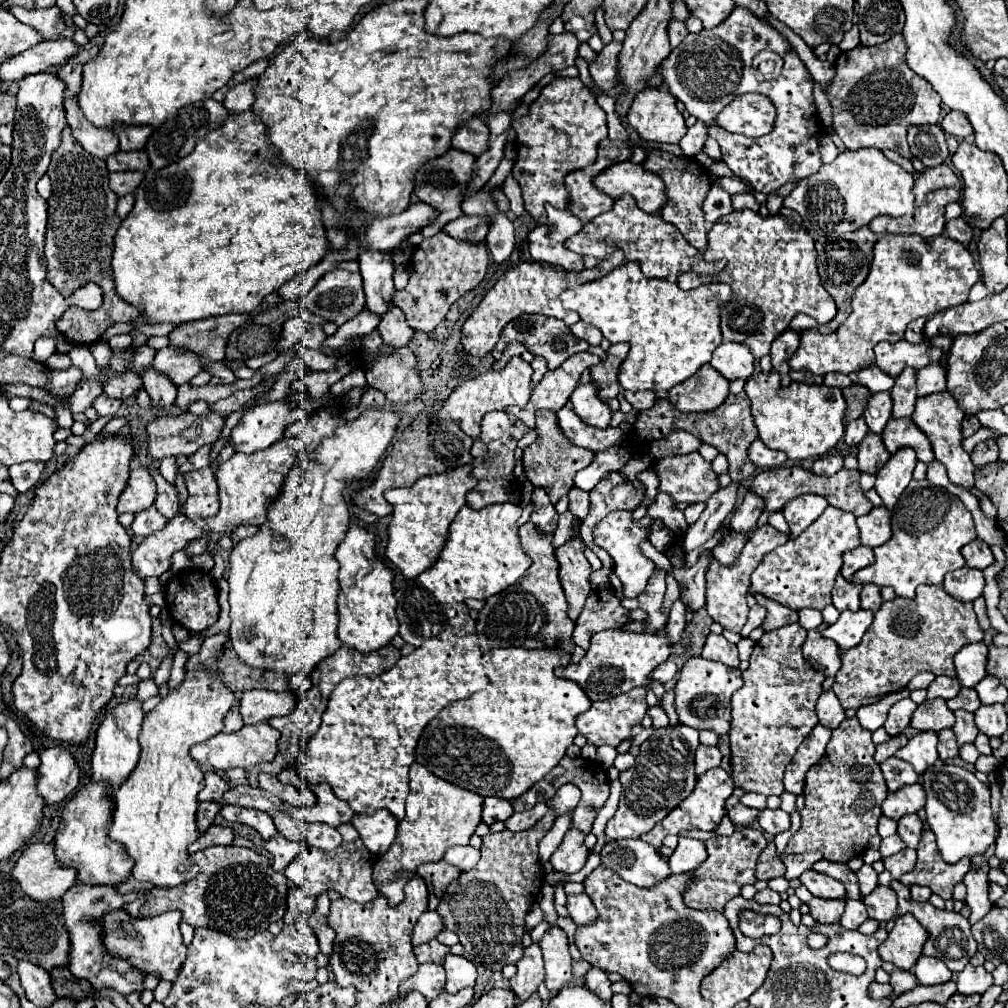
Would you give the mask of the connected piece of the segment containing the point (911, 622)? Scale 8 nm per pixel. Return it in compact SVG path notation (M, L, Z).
M919 586L913 600L895 598L881 604L863 640L841 654L843 666L835 674L833 692L847 710L859 708L863 698L885 696L907 688L909 680L925 670L937 676L955 676L955 652L965 644L981 642L983 634L973 612L973 602L955 600L943 586Z

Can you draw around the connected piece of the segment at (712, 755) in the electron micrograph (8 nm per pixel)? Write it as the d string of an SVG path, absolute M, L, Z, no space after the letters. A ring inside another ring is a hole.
M699 746L695 752L695 774L701 776L703 772L717 768L723 760L723 754L719 748L709 748L709 746Z

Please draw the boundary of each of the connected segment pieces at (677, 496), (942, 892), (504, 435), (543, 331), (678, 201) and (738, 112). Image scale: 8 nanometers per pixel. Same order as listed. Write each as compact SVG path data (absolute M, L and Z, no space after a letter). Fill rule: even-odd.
M699 452L663 458L653 468L661 478L659 490L667 492L675 502L707 502L719 490L711 462L703 460Z
M925 828L917 848L917 866L913 872L903 874L899 880L905 886L913 886L913 884L927 886L933 890L933 894L941 896L943 900L951 900L955 884L963 880L969 868L971 868L969 860L961 860L957 864L943 862L935 844L935 834L929 828Z
M489 412L483 418L481 434L479 438L475 438L473 448L471 448L473 476L477 478L477 486L467 494L467 506L471 506L473 510L481 510L483 506L503 504L507 500L513 504L521 502L521 488L519 488L517 478L513 476L513 468L515 468L517 442L527 432L529 428L509 412Z
M527 314L527 316L519 316L517 320L511 320L511 324L507 324L507 328L503 328L503 332L501 332L501 338L499 338L499 342L493 350L493 358L499 360L501 354L503 354L503 348L507 348L507 344L513 342L513 340L521 342L535 356L543 356L547 360L549 370L559 368L569 356L589 348L589 344L585 344L581 340L575 340L571 336L571 330L565 322L561 322L557 318L547 318L547 316L541 316L541 314Z
M651 150L647 154L647 160L643 162L643 166L649 172L655 172L657 176L661 176L667 186L667 204L661 210L663 220L675 224L691 246L695 246L697 250L703 250L707 246L707 224L703 220L701 204L703 204L703 200L709 192L709 186L711 186L707 168L701 166L695 158L677 158L673 154L661 152L661 150Z
M751 92L735 96L735 100L715 116L715 124L733 134L759 138L773 130L775 116L777 112L771 100L763 94Z

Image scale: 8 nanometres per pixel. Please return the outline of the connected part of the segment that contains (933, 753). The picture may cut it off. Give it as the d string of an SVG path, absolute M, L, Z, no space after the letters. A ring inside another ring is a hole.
M919 732L909 740L907 746L897 750L897 758L909 762L917 774L923 774L929 766L937 762L937 734L935 732Z

